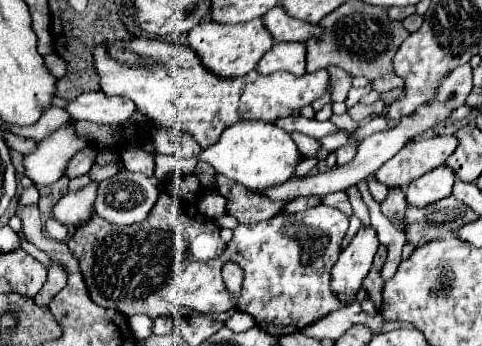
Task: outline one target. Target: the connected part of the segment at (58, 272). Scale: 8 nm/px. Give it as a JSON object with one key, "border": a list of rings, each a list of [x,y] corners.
{"border":[[[52,260],[52,262],[50,262],[50,268],[48,268],[48,278],[46,278],[42,290],[36,294],[34,302],[46,306],[46,304],[50,302],[50,298],[52,298],[58,290],[64,288],[64,284],[66,284],[66,270],[64,270],[58,262]]]}

